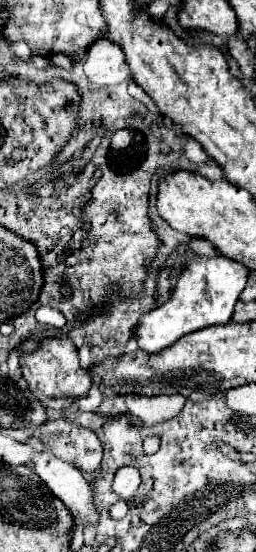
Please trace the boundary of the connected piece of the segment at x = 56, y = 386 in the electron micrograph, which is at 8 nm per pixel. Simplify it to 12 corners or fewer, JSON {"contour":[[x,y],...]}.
{"contour":[[70,338],[20,356],[38,398],[82,398],[92,382]]}

